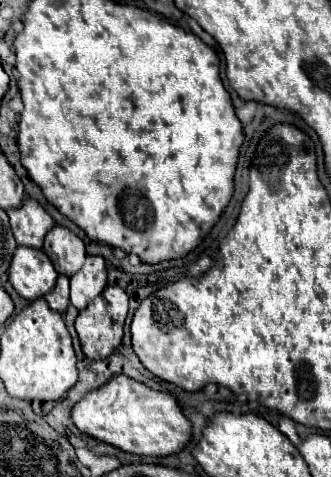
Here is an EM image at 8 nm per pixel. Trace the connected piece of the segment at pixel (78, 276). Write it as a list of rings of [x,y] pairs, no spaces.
[[[86,256],[84,266],[70,276],[70,302],[82,310],[106,286],[106,262],[102,256]]]

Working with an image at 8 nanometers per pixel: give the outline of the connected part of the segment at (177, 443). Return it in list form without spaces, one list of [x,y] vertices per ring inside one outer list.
[[[116,374],[106,384],[88,390],[86,396],[76,402],[70,416],[80,432],[124,452],[142,456],[176,454],[188,444],[192,434],[188,418],[182,414],[178,402],[168,392],[148,388],[126,374]]]

